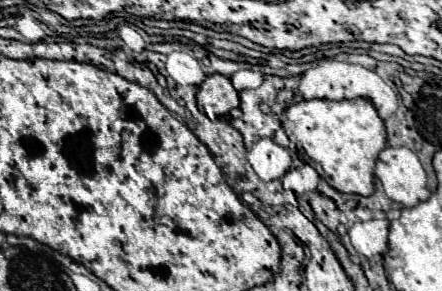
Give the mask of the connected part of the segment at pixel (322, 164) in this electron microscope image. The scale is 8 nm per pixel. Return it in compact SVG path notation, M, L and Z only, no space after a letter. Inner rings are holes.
M303 99L285 109L283 129L295 143L303 161L309 163L333 189L341 193L373 195L373 171L377 155L387 147L387 131L369 99Z

